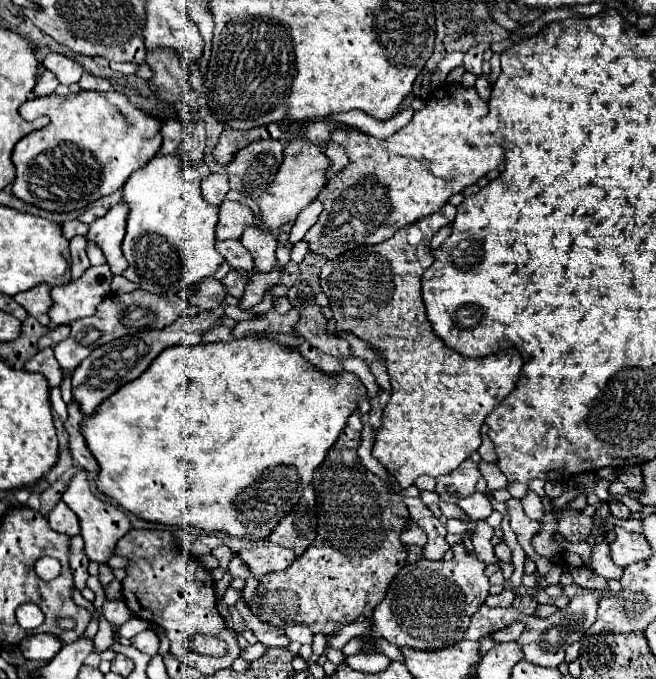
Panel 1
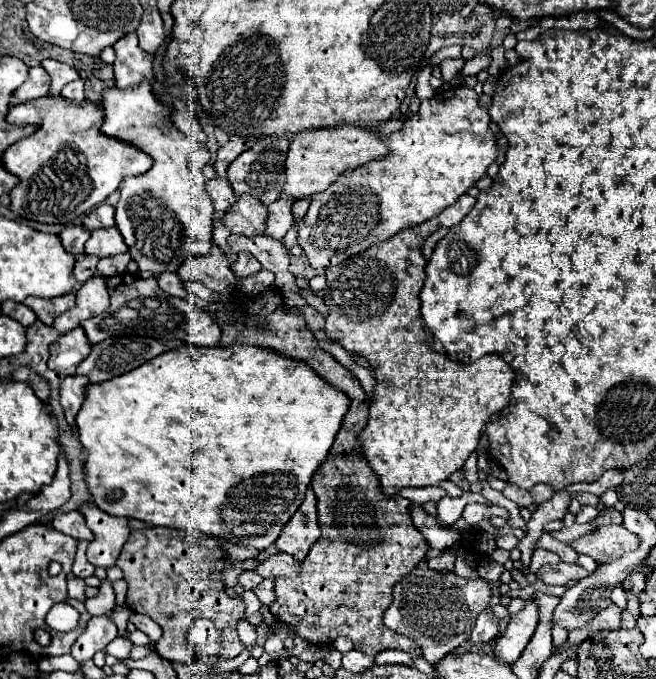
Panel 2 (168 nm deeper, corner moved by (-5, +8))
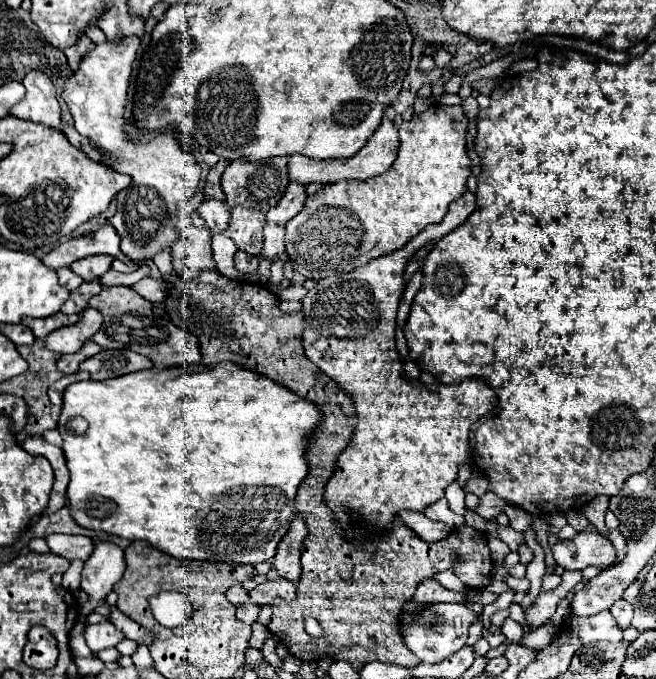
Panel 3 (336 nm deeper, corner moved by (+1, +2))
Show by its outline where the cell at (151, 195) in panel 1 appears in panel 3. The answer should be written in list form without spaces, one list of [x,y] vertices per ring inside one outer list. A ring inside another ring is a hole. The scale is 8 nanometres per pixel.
[[[136,35],[94,45],[64,83],[62,99],[74,117],[76,131],[104,149],[104,163],[114,171],[132,177],[130,187],[116,195],[118,211],[110,223],[122,239],[122,253],[136,263],[150,263],[162,247],[172,247],[174,241],[178,241],[180,231],[174,227],[178,205],[196,193],[202,169],[192,155],[182,151],[176,133],[162,133],[148,143],[126,141],[122,113],[138,45],[140,39]]]

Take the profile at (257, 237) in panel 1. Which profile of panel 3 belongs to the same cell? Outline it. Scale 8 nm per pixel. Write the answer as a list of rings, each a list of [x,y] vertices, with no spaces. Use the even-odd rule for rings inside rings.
[[[288,183],[288,189],[282,197],[282,201],[272,207],[268,213],[266,213],[266,219],[268,223],[278,223],[278,225],[284,225],[288,223],[294,215],[298,215],[304,207],[304,201],[306,201],[306,189],[302,183]]]

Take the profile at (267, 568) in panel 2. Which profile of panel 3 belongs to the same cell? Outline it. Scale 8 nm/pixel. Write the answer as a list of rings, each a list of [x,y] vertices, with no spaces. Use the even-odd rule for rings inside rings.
[[[282,577],[268,579],[266,583],[252,589],[248,595],[250,595],[250,601],[260,605],[260,607],[262,605],[272,605],[272,599],[276,599],[276,597],[292,601],[296,597],[296,583],[290,583],[290,581],[282,579]]]

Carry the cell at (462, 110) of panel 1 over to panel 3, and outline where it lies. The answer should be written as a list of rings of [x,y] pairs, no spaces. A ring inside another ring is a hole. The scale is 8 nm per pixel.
[[[432,105],[426,113],[400,125],[398,157],[386,173],[368,181],[338,181],[334,185],[324,185],[318,193],[310,195],[304,209],[286,223],[286,255],[292,261],[294,271],[314,281],[346,275],[354,271],[354,267],[400,249],[428,225],[440,223],[448,213],[448,205],[464,193],[466,179],[470,177],[472,161],[466,153],[466,127],[468,121],[460,105]]]

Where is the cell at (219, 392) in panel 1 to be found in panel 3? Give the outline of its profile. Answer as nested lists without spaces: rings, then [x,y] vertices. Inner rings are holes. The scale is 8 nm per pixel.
[[[218,363],[214,367],[172,367],[172,369],[144,369],[136,373],[128,373],[114,379],[104,381],[78,381],[64,391],[62,413],[58,419],[58,431],[62,435],[62,449],[66,453],[66,463],[70,469],[70,483],[68,483],[68,503],[72,519],[92,531],[104,531],[106,535],[116,535],[128,541],[146,541],[152,547],[160,549],[166,555],[186,561],[226,561],[226,563],[244,563],[256,565],[262,561],[270,561],[276,555],[276,547],[290,529],[290,523],[296,519],[294,497],[298,485],[308,473],[306,461],[306,445],[310,431],[322,421],[322,411],[314,405],[304,401],[302,397],[290,393],[286,387],[266,379],[254,371],[244,371],[234,363]],[[74,417],[84,417],[88,421],[88,429],[82,435],[74,435],[68,429],[68,423]]]

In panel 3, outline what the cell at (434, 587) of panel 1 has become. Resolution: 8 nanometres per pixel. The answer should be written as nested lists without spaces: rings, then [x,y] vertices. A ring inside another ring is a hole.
[[[436,603],[436,605],[430,605],[422,613],[416,613],[412,617],[408,611],[404,611],[400,615],[400,621],[402,621],[400,631],[404,635],[404,643],[420,661],[440,663],[464,647],[466,637],[468,637],[468,627],[472,625],[474,619],[478,619],[478,615],[472,613],[466,605]]]

